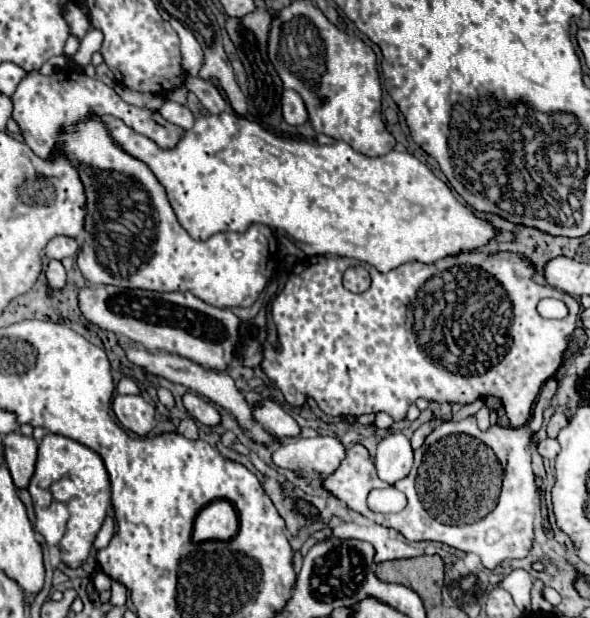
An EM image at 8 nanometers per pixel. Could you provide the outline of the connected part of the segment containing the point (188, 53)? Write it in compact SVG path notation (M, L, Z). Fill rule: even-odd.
M171 19L173 29L179 33L181 39L181 57L183 57L183 69L187 75L195 77L203 65L203 49L197 43L197 39L193 37L193 33L189 29L185 29L177 19Z

